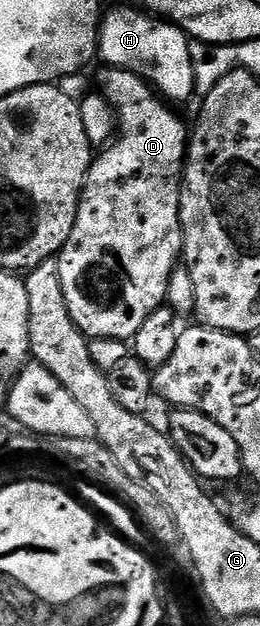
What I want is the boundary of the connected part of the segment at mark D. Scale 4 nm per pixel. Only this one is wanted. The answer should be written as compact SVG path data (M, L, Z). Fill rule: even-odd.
M105 67L102 75L95 79L101 88L100 94L109 102L115 116L115 135L112 140L94 158L89 166L89 172L85 178L85 187L81 191L79 209L75 217L75 229L71 229L71 237L67 237L67 245L63 245L61 254L56 256L59 265L59 281L63 281L63 297L67 297L67 309L75 321L75 325L89 339L102 339L111 337L112 339L132 340L135 333L139 333L139 325L151 317L165 303L167 293L167 281L171 281L171 273L179 265L182 258L181 246L183 245L183 233L181 232L181 177L185 169L185 152L187 150L187 123L181 119L176 119L167 106L166 100L162 99L145 80L140 79L135 73L124 71L118 67Z

